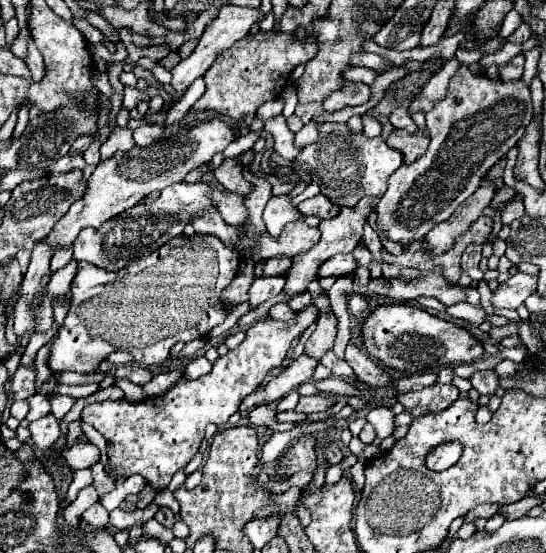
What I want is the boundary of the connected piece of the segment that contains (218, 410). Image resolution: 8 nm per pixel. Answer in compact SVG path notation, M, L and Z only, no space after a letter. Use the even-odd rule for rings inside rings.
M315 303L295 313L293 321L257 321L247 329L245 341L231 349L227 355L219 357L209 375L199 379L181 377L169 391L157 397L147 397L139 403L129 403L127 399L119 401L101 401L87 405L81 413L81 419L93 425L107 443L111 443L109 461L105 471L111 479L141 475L145 483L153 489L163 491L171 477L185 469L187 463L197 455L199 445L209 423L221 427L227 419L239 409L239 403L253 393L265 379L265 375L283 365L283 359L295 337L313 325L319 317ZM241 369L241 371L239 371Z

